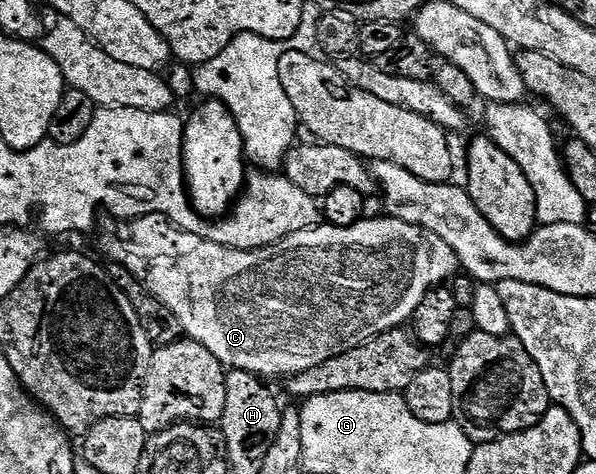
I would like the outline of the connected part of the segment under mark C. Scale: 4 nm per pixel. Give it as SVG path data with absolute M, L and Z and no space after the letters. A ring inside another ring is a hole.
M139 215L136 219L125 221L110 217L107 218L107 223L103 225L102 232L98 235L98 247L108 258L123 263L134 275L140 274L142 266L146 266L146 283L154 294L153 298L168 309L172 309L172 313L176 313L180 321L183 332L195 343L204 345L204 349L208 349L212 357L219 359L223 367L235 371L247 371L259 377L270 377L266 375L289 377L296 373L304 373L304 369L316 369L316 365L324 365L324 361L328 361L331 357L340 357L340 353L348 353L348 349L356 349L356 345L364 345L364 341L380 333L390 331L394 327L402 327L405 319L406 322L413 320L416 305L424 301L424 293L428 293L433 287L443 286L459 274L458 255L452 249L452 245L448 245L448 241L443 241L441 237L436 237L436 233L420 225L408 225L408 221L400 221L393 217L385 218L367 217L351 227L329 225L309 227L307 231L292 233L287 239L282 239L271 247L261 247L259 251L237 251L231 247L216 245L211 239L194 235L164 215Z

